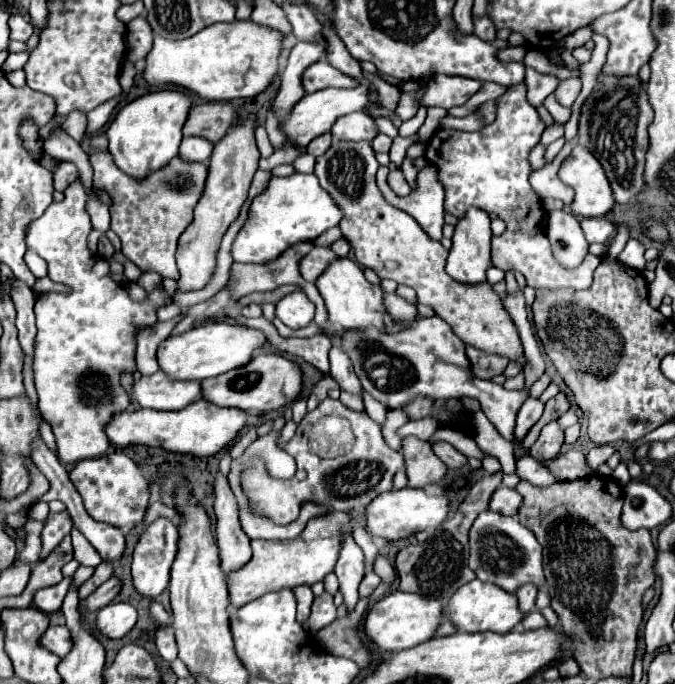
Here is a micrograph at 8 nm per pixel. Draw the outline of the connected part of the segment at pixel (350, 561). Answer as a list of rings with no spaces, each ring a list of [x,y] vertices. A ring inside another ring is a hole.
[[[343,534],[341,538],[341,552],[335,566],[335,574],[339,578],[339,590],[343,592],[345,604],[349,606],[349,610],[353,610],[359,600],[357,586],[365,574],[365,556],[349,534]]]

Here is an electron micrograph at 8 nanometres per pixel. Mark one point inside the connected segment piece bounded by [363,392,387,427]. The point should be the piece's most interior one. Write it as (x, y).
(376, 410)

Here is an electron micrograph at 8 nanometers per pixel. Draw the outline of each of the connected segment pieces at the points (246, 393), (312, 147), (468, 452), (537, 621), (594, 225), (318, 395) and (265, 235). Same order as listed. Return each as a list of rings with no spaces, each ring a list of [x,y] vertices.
[[[257,354],[249,360],[249,364],[229,370],[215,378],[201,380],[203,398],[217,406],[239,408],[245,414],[259,414],[269,410],[279,410],[291,404],[301,390],[301,370],[295,362],[279,356],[279,354]]]
[[[327,132],[327,134],[321,134],[319,138],[311,140],[311,144],[305,148],[305,152],[307,154],[313,154],[313,156],[321,156],[329,148],[329,144],[331,144],[331,136]]]
[[[439,428],[433,436],[431,436],[431,442],[433,440],[445,440],[449,442],[451,446],[455,446],[457,450],[461,450],[465,456],[473,456],[473,458],[481,458],[481,448],[475,444],[475,440],[471,436],[467,436],[465,432],[459,432],[459,430],[453,430],[453,428]]]
[[[533,611],[523,618],[522,625],[525,630],[537,630],[547,627],[548,623],[539,611]]]
[[[579,218],[583,234],[589,242],[605,242],[613,232],[615,226],[607,218]]]
[[[323,376],[323,378],[315,385],[307,400],[308,412],[313,411],[320,402],[328,397],[328,392],[331,388],[339,388],[339,384],[337,384],[331,376]]]
[[[293,174],[287,178],[271,178],[265,192],[251,202],[249,216],[231,246],[231,258],[243,264],[273,262],[293,244],[315,240],[325,230],[337,226],[339,220],[341,212],[331,196],[319,186],[317,176]]]

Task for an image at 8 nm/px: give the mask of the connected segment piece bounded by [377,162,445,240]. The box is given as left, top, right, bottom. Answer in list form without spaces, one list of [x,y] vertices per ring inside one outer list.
[[[427,162],[415,180],[415,190],[409,196],[397,196],[387,186],[387,166],[379,166],[377,172],[377,186],[383,192],[383,196],[389,200],[391,206],[407,212],[413,216],[419,226],[433,238],[441,240],[441,228],[443,228],[443,196],[445,190],[439,182],[437,166]]]

